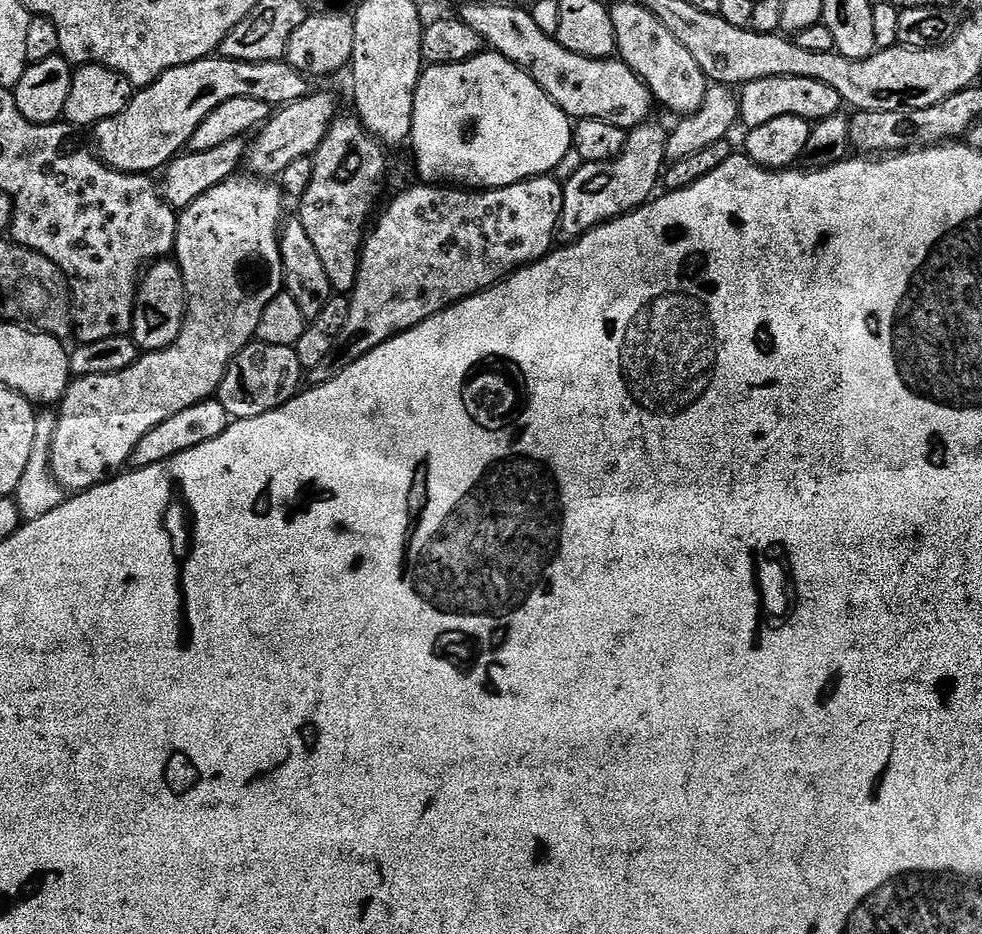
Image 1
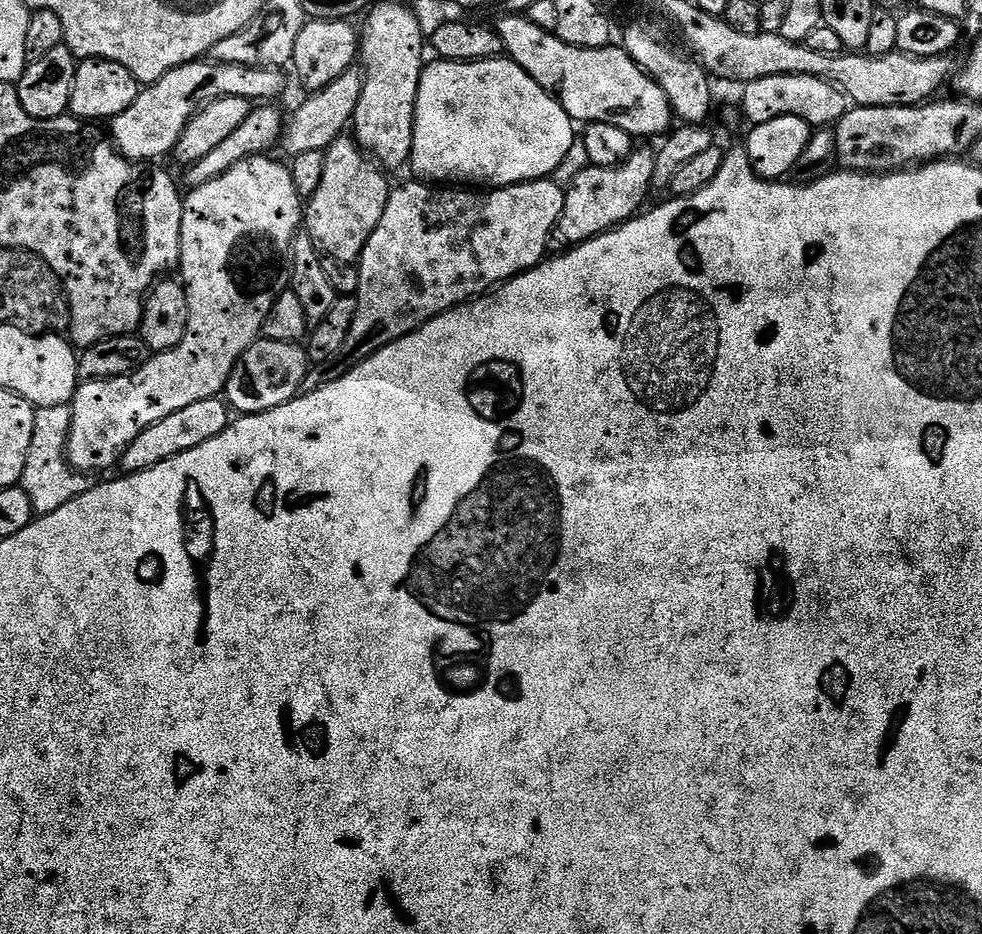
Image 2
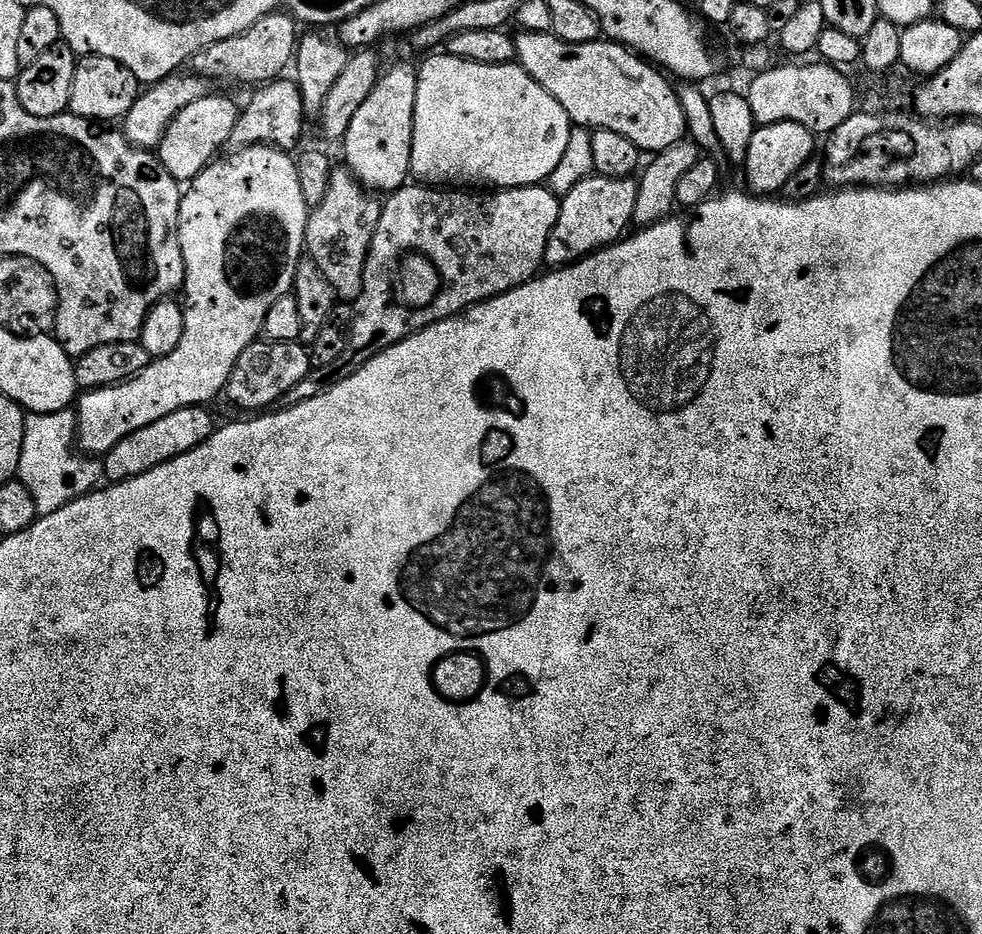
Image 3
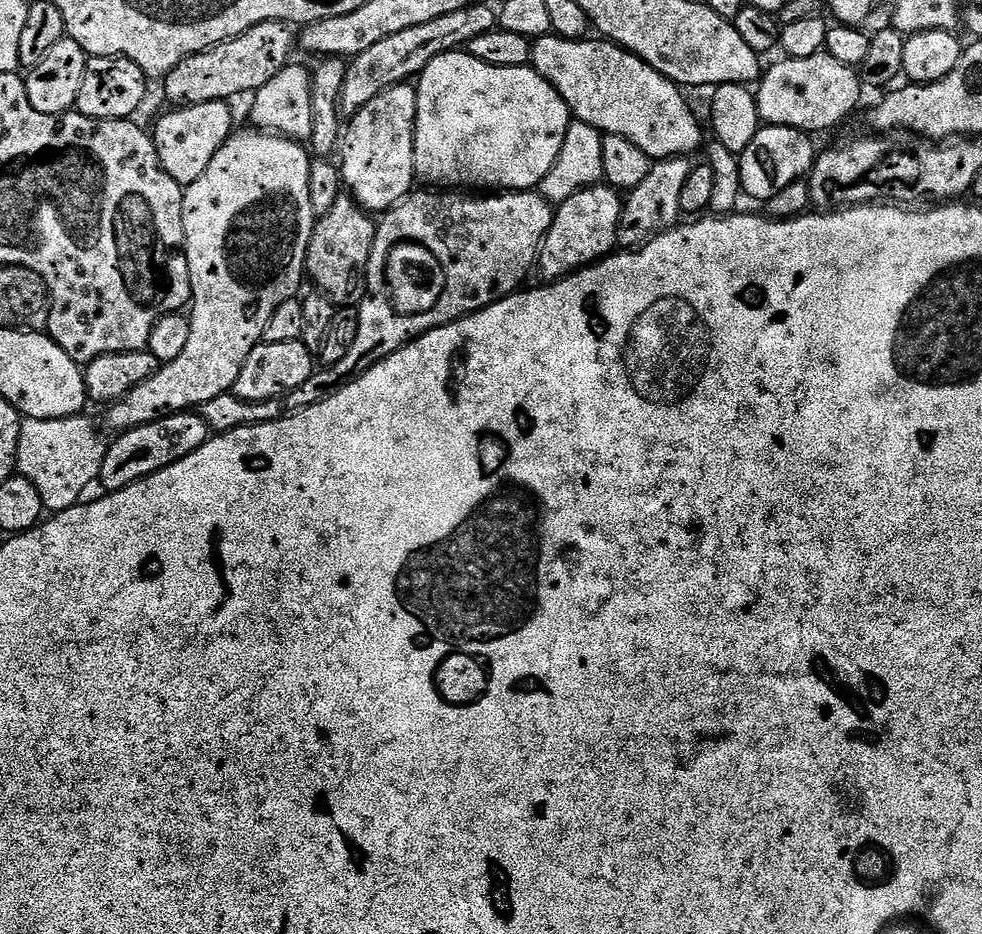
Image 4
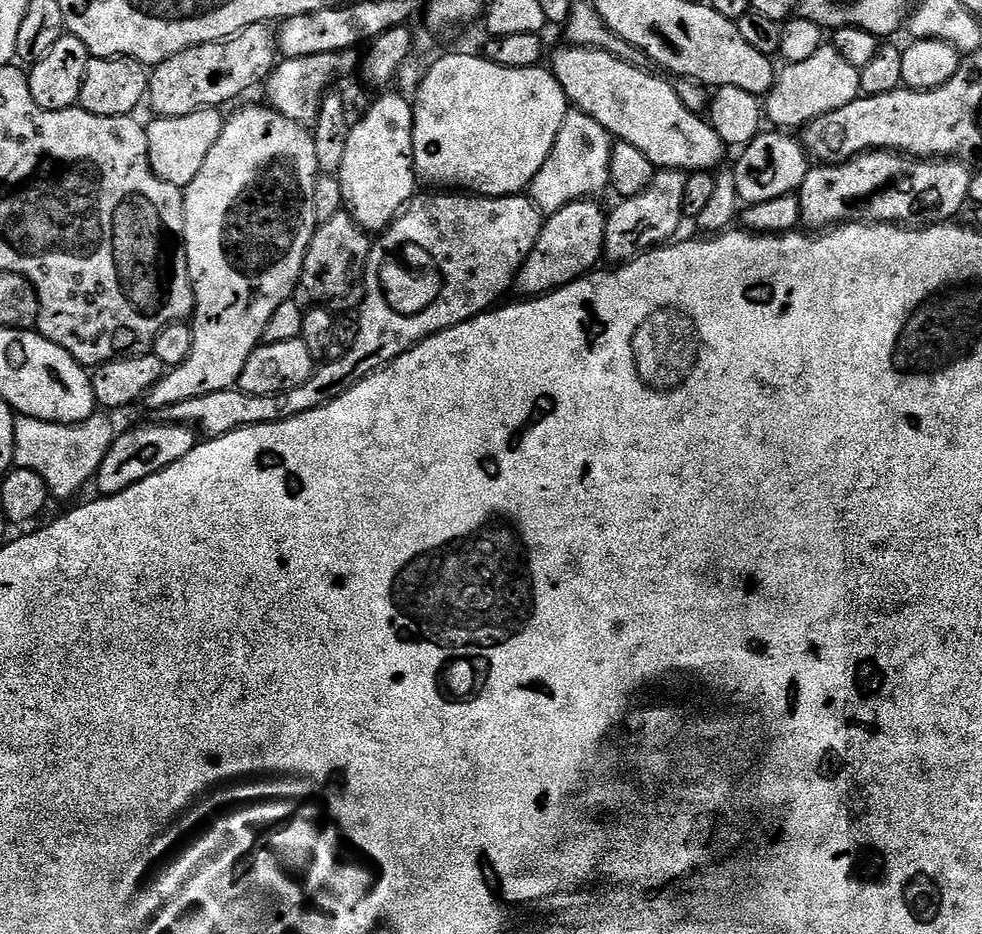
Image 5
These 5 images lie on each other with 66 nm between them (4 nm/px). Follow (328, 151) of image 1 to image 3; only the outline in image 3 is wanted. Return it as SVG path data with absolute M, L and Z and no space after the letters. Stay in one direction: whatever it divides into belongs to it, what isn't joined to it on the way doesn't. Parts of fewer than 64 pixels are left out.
M340 166L329 176L328 189L320 199L320 205L308 213L304 239L307 255L316 263L318 270L322 270L326 282L330 282L341 301L355 302L362 294L368 248L378 230L381 207L381 201L370 194L347 167Z

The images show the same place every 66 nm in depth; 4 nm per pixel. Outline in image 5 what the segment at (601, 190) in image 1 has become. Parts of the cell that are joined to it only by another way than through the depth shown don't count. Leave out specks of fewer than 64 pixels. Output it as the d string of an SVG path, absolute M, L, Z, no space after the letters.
M592 198L575 200L545 219L538 234L538 242L534 242L534 250L530 250L526 262L516 276L514 288L517 293L521 292L521 297L535 298L548 292L557 292L562 286L588 275L599 265L596 264L599 260L605 259L608 217L605 209L600 209L596 203Z

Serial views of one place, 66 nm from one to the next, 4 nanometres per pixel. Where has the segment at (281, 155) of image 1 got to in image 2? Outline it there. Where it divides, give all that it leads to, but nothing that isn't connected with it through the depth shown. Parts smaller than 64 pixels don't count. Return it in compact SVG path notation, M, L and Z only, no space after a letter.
M359 71L344 72L338 78L334 78L334 82L330 82L330 86L326 86L321 92L311 93L307 97L305 104L300 104L292 112L292 117L287 117L282 133L282 148L288 151L289 157L298 154L306 154L307 152L324 152L329 146L339 138L340 135L351 125L352 115L356 112L358 106L358 98L362 94L362 86L364 85L364 77Z

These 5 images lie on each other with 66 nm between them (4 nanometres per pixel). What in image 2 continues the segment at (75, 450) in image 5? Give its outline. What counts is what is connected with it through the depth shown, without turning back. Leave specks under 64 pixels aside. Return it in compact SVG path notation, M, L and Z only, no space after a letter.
M69 405L46 406L35 409L36 417L30 448L26 450L26 460L22 466L19 487L24 489L26 498L30 500L30 506L37 517L54 514L66 502L86 494L94 486L91 475L77 472L68 467L66 463L66 441L68 439L68 426L72 421L72 409Z

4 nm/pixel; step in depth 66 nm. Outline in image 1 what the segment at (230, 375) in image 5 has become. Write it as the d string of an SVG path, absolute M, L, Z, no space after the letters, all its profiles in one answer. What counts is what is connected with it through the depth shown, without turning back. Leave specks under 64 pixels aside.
M237 174L231 176L226 182L214 186L214 190L206 190L202 198L198 198L189 208L183 209L179 213L176 222L176 247L174 249L174 259L182 270L184 279L184 294L186 297L186 307L184 309L184 325L178 334L178 338L169 348L163 348L157 352L144 352L140 359L135 360L126 370L118 374L98 374L97 376L82 376L73 379L68 385L68 390L64 394L64 399L59 401L58 415L56 417L56 429L54 430L54 442L50 446L50 466L54 478L69 493L79 494L87 489L93 488L96 484L103 484L113 474L119 473L131 461L134 446L150 434L154 426L166 422L166 418L174 418L178 410L186 410L198 402L215 397L220 391L220 383L234 359L247 344L253 343L258 322L262 322L262 310L270 306L270 302L284 288L284 259L280 254L280 229L282 219L280 215L284 212L286 197L279 185L268 178L261 178L255 174Z

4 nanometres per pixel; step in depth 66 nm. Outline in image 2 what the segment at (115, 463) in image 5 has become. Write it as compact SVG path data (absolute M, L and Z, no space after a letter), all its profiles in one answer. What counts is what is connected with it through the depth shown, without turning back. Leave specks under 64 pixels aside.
M223 399L194 402L194 406L185 406L142 430L142 434L138 434L138 438L134 438L134 442L130 442L124 452L120 453L119 471L131 474L150 470L158 466L158 462L166 462L186 450L194 450L194 446L202 446L202 442L210 442L210 438L218 438L218 434L222 434L222 430L226 430L229 423L230 409Z

